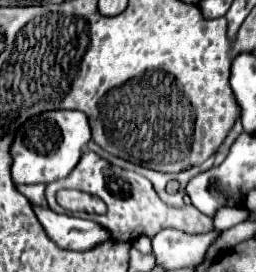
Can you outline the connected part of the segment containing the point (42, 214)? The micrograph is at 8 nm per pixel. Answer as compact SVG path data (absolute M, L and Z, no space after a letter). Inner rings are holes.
M33 208L47 236L65 250L87 252L109 240L109 232L91 220L81 220L75 216L57 214L49 208Z

